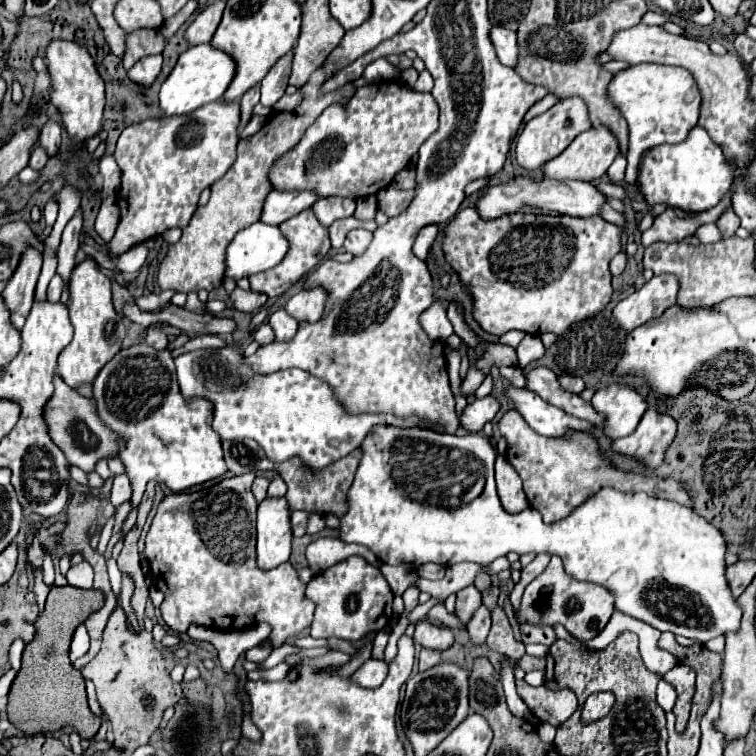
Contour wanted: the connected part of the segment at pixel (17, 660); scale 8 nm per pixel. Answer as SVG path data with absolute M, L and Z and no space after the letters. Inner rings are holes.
M16 639L9 650L9 663L11 665L11 668L15 671L19 671L21 668L21 658L22 653L25 648L25 643L21 639Z

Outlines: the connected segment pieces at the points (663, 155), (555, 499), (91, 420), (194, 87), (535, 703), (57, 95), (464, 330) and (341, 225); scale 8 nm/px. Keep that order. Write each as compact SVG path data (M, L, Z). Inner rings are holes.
M695 126L687 134L687 140L679 144L663 144L659 148L653 148L641 160L639 182L641 192L649 204L667 202L675 208L703 212L717 206L721 196L729 190L733 182L733 164L725 158L723 148L709 138L707 130Z
M507 410L499 420L499 434L507 440L506 457L523 480L523 490L529 504L541 512L545 522L555 522L565 518L575 506L585 502L589 496L605 486L621 492L645 492L655 498L671 498L685 506L691 506L687 492L683 492L677 480L631 476L611 468L599 454L597 442L581 432L565 432L563 436L549 438L541 436L527 426L517 410Z
M55 374L55 392L45 408L45 424L49 428L53 444L63 450L67 462L79 466L85 472L91 472L99 458L109 458L117 454L117 436L99 420L93 400L81 396L71 386L67 386L59 374Z
M211 44L189 48L179 56L175 68L161 84L159 106L163 116L185 116L189 112L195 112L195 108L201 108L203 104L215 102L217 98L223 96L233 76L235 76L235 62L231 60L229 54L213 48Z
M517 682L517 694L527 702L533 716L541 722L559 726L563 724L577 708L577 696L570 689L562 689L557 692L545 688L545 686L529 686L527 682Z
M59 38L51 40L45 50L45 64L51 80L49 102L61 108L63 124L73 142L79 144L99 134L103 120L103 106L105 106L105 88L103 88L103 78L97 74L97 68L87 48L83 48L83 44L75 44L69 40L59 40Z
M450 302L447 308L447 317L453 326L454 332L463 339L469 347L476 348L479 345L477 335L457 312L454 302Z
M341 218L341 220L337 220L331 228L329 228L329 236L331 236L331 246L335 248L335 250L339 250L341 246L343 246L343 240L345 240L345 236L347 236L347 232L349 230L353 230L353 228L357 228L357 226L361 226L361 222L357 220L357 218Z

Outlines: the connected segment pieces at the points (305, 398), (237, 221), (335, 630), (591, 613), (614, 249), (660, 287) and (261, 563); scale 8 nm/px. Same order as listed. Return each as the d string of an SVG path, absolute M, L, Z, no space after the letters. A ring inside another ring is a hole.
M233 346L181 354L175 358L179 386L185 398L207 396L213 400L213 430L221 440L253 438L273 464L299 458L305 460L305 468L317 472L353 452L363 442L365 434L379 422L393 426L429 426L415 418L399 420L389 414L349 416L323 380L299 368L257 376L241 362L241 356L243 352Z
M317 68L309 82L301 88L303 90L303 104L293 112L275 112L267 118L261 132L241 138L237 144L237 160L235 164L225 172L223 178L219 178L211 186L211 198L205 206L199 206L189 222L189 226L183 230L183 236L179 242L171 244L167 250L167 256L163 258L157 274L157 284L161 290L175 290L175 292L197 292L197 290L215 290L223 284L223 272L225 272L225 248L229 240L249 224L259 220L261 206L265 196L271 192L269 184L269 166L285 154L289 148L293 148L299 142L299 136L307 130L307 126L333 102L347 100L355 88L351 84L345 84L343 88L321 94L319 86L323 84L323 72Z
M351 556L313 576L313 580L307 584L307 596L317 606L311 624L313 638L337 636L343 640L359 640L369 632L381 630L393 616L393 592L387 588L385 576L361 556Z
M553 556L549 566L545 568L543 574L539 574L523 592L521 606L517 610L517 620L535 624L535 626L555 626L563 624L567 632L571 632L577 640L591 640L595 638L601 630L603 624L609 622L613 614L613 596L605 588L589 582L579 582L573 580L561 564L559 556Z
M463 208L455 214L455 218L449 222L449 226L445 228L445 238L443 238L443 252L445 252L445 260L457 270L461 282L465 286L469 286L469 292L473 294L473 300L475 300L475 306L473 306L473 316L475 320L481 324L481 328L489 334L505 334L507 330L525 330L527 334L543 334L543 332L553 332L557 336L561 336L573 322L581 322L585 318L591 318L593 314L601 312L609 300L611 300L611 294L613 294L613 286L611 286L611 272L609 272L609 262L611 258L621 250L621 234L623 234L623 228L621 226L615 226L611 222L605 222L603 218L575 218L575 216L551 216L551 214L523 214L523 212L515 212L511 216L499 216L499 220L483 220L475 208ZM531 224L537 224L537 226L553 226L553 260L545 260L545 238L541 236L523 236L521 228L525 226L531 226Z
M673 274L653 276L639 290L635 290L615 306L613 318L617 320L617 324L621 324L623 330L631 332L633 328L661 316L669 306L673 306L677 290L679 282Z
M265 498L257 510L257 566L271 570L289 560L291 526L285 498Z

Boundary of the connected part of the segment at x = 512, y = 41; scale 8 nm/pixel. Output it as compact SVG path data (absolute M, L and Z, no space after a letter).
M491 26L489 36L491 36L491 44L493 44L501 64L513 68L517 62L517 36L515 36L515 32L509 28Z

